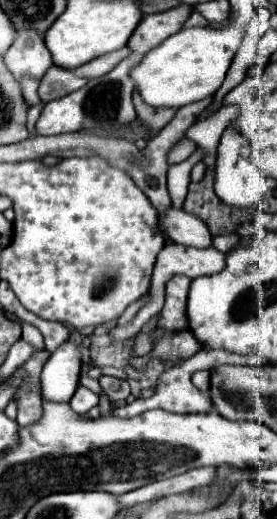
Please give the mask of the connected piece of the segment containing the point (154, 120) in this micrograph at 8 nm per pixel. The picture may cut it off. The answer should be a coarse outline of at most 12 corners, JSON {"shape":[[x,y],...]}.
{"shape":[[137,91],[133,103],[137,117],[151,135],[175,117],[175,109],[145,105]]}

